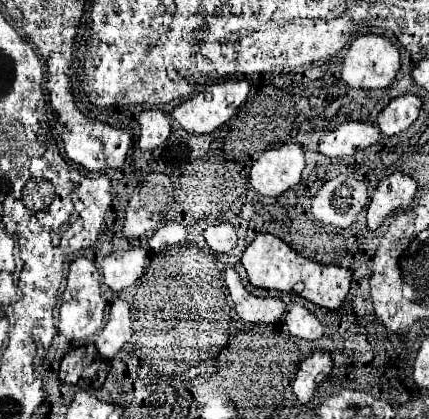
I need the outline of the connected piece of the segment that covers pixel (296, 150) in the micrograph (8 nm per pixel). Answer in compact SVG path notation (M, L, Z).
M289 143L261 153L251 165L249 181L259 195L279 197L299 183L303 167L305 159L301 145Z

